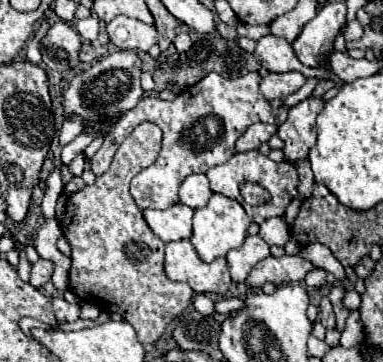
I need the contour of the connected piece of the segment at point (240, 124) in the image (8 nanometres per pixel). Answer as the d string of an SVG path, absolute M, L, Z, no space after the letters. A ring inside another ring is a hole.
M215 72L207 74L195 86L179 92L175 100L165 102L153 96L141 98L139 104L125 112L115 126L105 134L103 146L89 160L93 174L103 174L113 160L119 144L141 124L153 122L163 130L163 148L161 158L153 162L153 166L145 168L130 183L131 196L135 198L141 210L145 208L169 208L177 202L177 190L181 182L193 172L207 172L217 164L225 164L235 154L235 140L255 122L269 122L279 126L287 120L287 110L273 108L269 100L265 100L257 92L257 72L249 72L241 78L223 78Z

